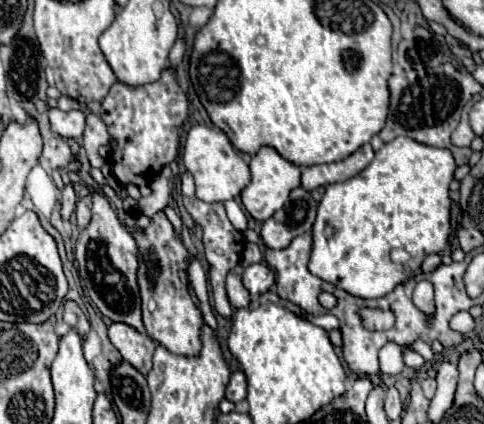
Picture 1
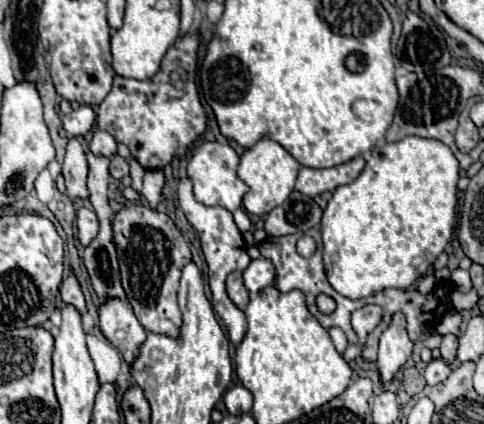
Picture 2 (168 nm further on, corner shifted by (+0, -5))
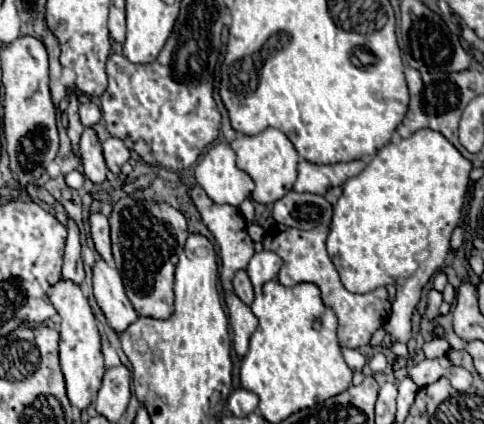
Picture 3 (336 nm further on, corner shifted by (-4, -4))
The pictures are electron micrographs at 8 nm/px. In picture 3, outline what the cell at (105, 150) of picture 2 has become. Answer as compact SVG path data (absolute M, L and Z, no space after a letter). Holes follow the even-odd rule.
M108 138L108 140L104 140L102 142L102 152L104 152L104 158L106 158L108 168L114 174L120 174L120 168L130 158L130 150L126 148L126 144L120 138Z

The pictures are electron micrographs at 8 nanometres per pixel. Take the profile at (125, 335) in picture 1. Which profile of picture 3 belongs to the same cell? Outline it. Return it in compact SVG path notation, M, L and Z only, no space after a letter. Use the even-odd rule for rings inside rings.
M98 260L92 268L94 272L94 298L106 316L110 328L116 334L122 334L132 322L138 320L136 310L132 308L120 274L116 268L110 268L104 260Z

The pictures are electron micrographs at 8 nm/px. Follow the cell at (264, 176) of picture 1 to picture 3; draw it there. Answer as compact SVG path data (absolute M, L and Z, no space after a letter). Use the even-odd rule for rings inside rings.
M266 128L264 132L256 134L256 136L238 136L230 146L238 156L236 166L240 170L244 170L256 184L256 188L252 192L252 200L256 200L258 204L274 204L276 200L284 198L292 190L292 186L298 178L298 160L300 158L284 132L280 132L276 128Z

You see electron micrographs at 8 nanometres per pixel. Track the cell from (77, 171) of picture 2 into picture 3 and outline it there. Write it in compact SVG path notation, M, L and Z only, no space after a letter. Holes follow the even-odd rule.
M70 92L70 106L68 106L66 114L68 114L68 136L72 142L72 150L76 156L80 156L78 144L80 144L80 134L82 134L84 126L80 124L80 118L78 118L78 100L76 100L74 92Z

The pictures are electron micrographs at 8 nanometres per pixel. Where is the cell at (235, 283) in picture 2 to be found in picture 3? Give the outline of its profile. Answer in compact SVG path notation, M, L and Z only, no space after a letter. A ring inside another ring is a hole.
M238 270L238 272L234 274L232 284L234 284L234 292L236 292L236 296L238 296L244 304L250 306L252 300L254 300L254 292L252 292L252 284L250 284L248 274L246 274L244 270Z

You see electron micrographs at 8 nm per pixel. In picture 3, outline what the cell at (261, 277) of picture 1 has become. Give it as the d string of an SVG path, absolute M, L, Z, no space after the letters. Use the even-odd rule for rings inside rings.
M262 250L262 252L258 252L258 254L252 256L252 260L250 260L246 272L248 272L248 276L250 276L254 288L260 288L260 286L264 286L266 282L274 280L274 278L278 276L280 268L282 268L280 256L276 256L274 252Z

